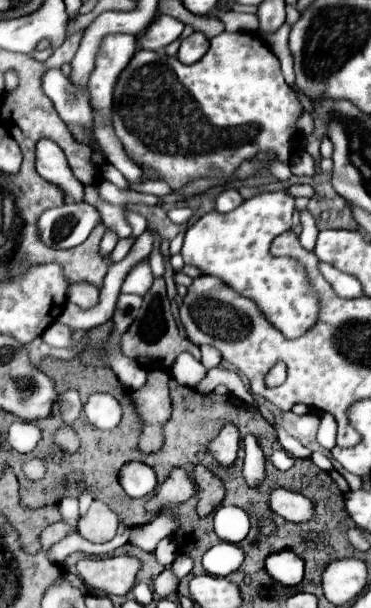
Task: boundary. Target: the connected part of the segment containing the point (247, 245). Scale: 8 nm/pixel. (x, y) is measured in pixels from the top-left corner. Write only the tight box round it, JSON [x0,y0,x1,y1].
[181,188,319,338]

